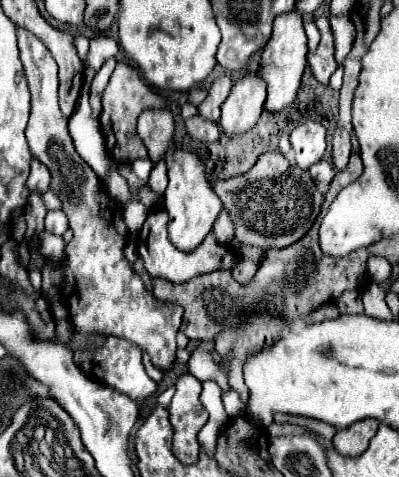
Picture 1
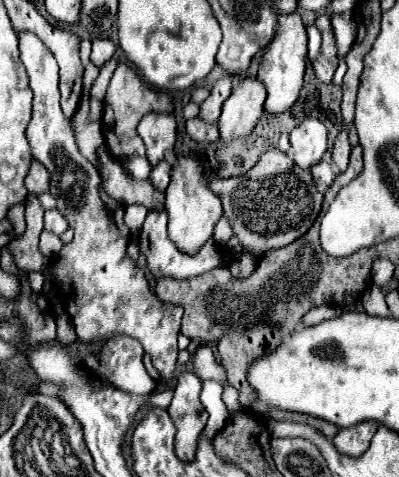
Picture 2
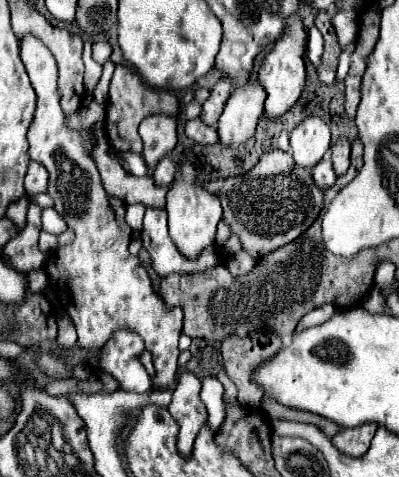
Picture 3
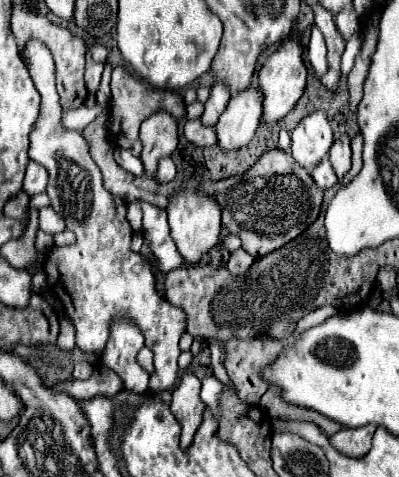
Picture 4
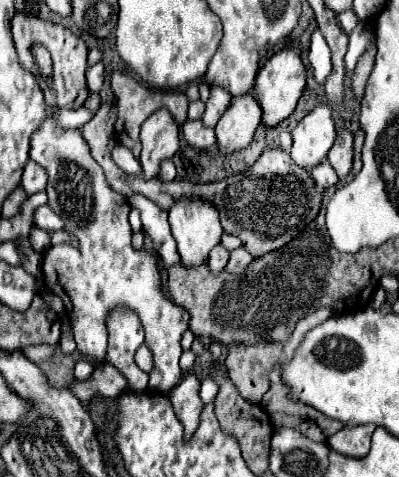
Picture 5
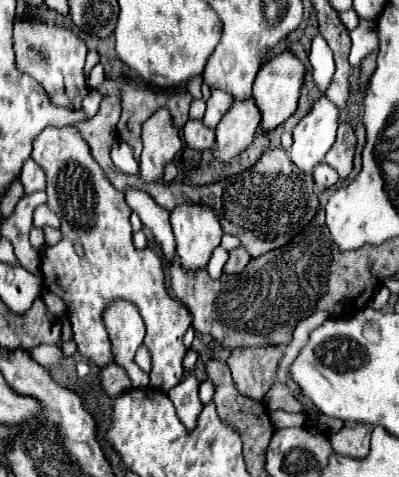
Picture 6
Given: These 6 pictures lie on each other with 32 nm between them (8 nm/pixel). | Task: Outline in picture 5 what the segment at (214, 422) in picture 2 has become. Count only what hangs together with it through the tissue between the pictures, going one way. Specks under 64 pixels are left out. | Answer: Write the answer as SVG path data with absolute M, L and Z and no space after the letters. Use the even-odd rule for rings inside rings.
M204 378L204 380L202 380L202 388L200 388L199 391L202 402L204 402L204 404L214 404L216 394L218 394L216 380L214 380L214 378Z

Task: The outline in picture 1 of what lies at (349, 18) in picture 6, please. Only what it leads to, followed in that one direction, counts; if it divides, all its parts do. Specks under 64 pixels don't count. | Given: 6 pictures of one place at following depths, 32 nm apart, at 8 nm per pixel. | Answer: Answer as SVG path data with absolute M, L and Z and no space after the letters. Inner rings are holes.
M344 14L344 16L330 16L330 26L332 26L332 32L334 32L334 58L336 58L336 64L342 66L346 54L350 52L352 48L352 42L354 42L354 24L350 22L350 16Z

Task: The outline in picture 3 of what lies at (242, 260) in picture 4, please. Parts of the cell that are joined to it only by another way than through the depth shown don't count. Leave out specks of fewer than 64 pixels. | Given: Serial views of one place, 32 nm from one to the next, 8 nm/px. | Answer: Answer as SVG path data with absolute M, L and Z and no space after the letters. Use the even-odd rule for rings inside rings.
M240 250L228 258L226 268L230 270L232 276L244 276L254 268L254 264L256 264L256 258L252 258L248 252Z

